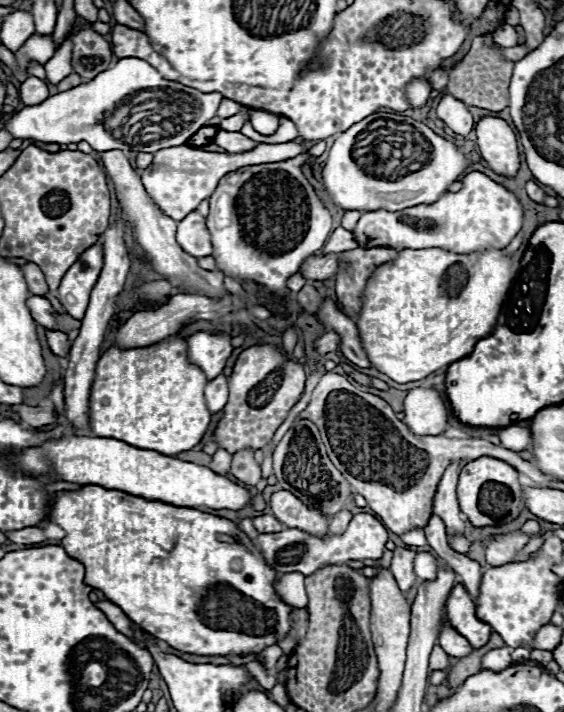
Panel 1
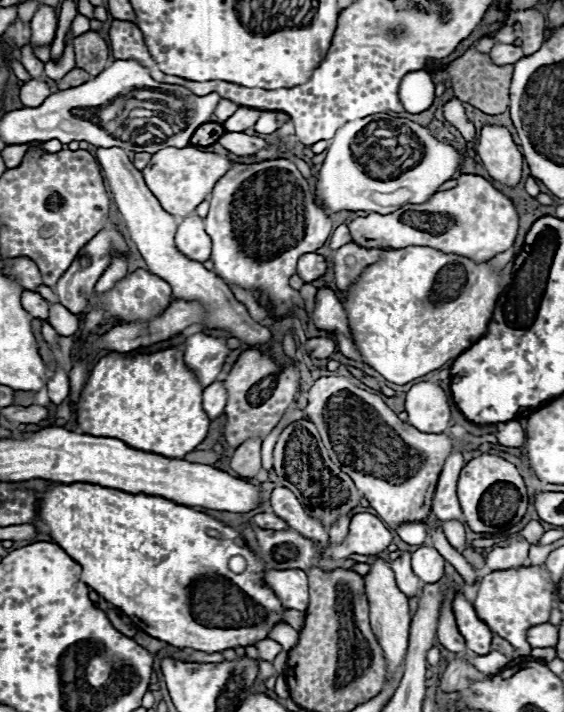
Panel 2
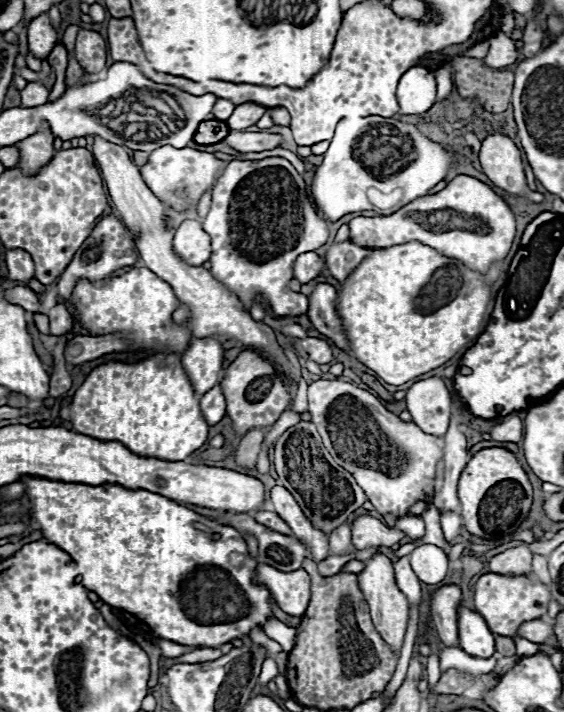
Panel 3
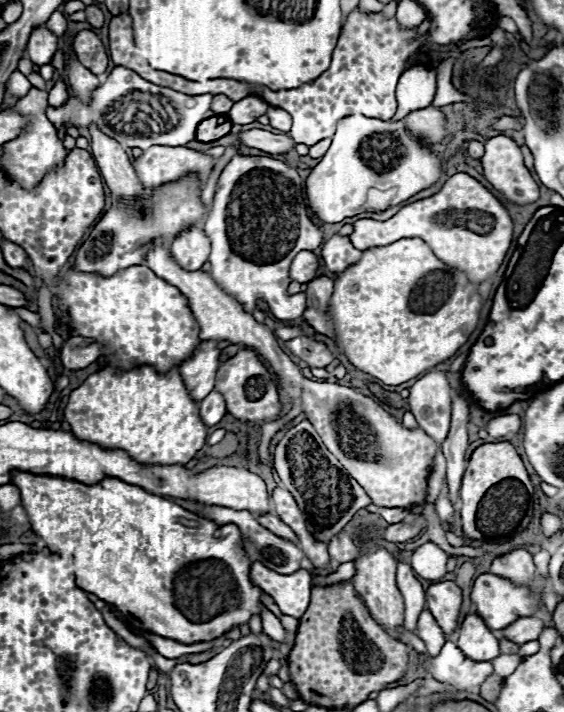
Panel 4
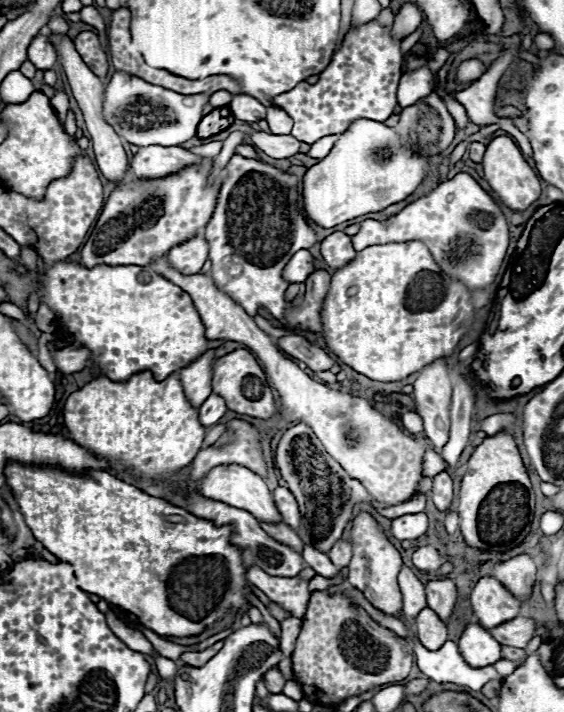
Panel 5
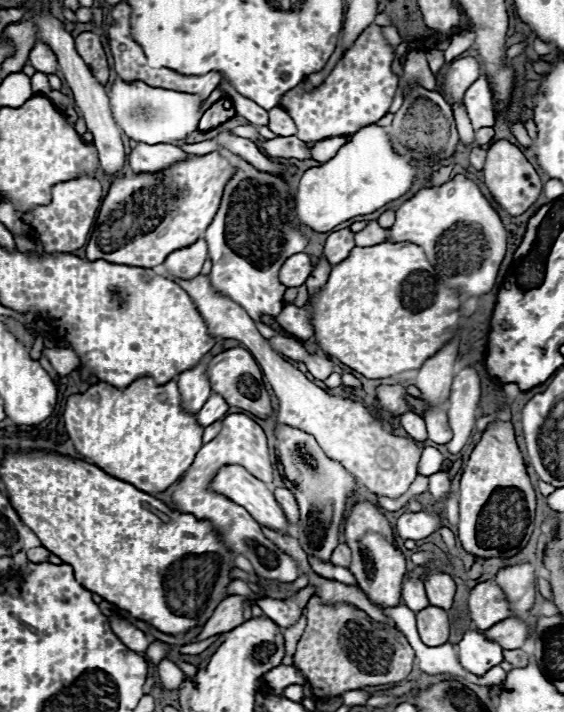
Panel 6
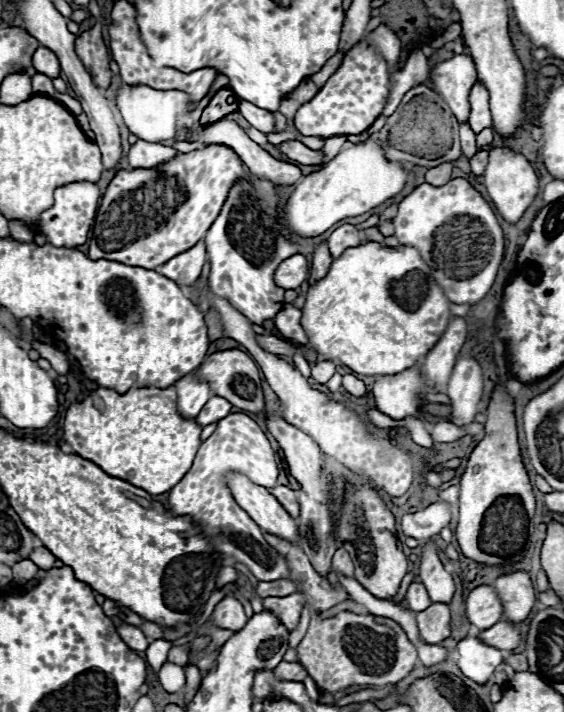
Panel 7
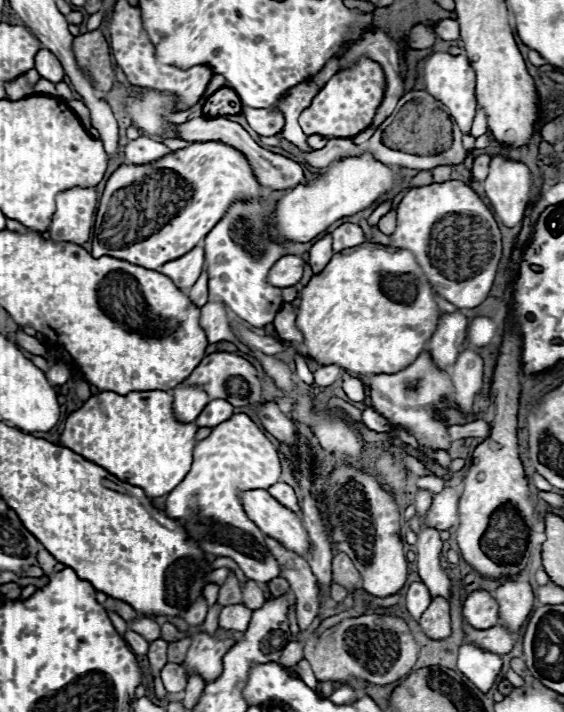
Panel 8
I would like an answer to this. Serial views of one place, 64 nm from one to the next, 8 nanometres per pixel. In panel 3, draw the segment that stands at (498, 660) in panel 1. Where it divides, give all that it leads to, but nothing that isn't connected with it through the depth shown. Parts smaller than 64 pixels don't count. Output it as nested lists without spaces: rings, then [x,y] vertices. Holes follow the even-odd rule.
[[[446,646],[442,650],[442,664],[440,664],[440,670],[446,672],[448,668],[456,668],[456,670],[462,670],[462,672],[468,672],[468,674],[490,674],[496,670],[496,662],[498,662],[498,654],[490,656],[490,658],[474,658],[470,654],[466,654],[464,650],[460,648],[450,648]]]

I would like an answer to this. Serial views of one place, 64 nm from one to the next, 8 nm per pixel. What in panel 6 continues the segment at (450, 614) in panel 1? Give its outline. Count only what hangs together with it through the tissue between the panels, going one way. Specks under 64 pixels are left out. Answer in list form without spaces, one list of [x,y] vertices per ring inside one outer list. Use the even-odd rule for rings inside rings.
[[[468,630],[458,642],[460,664],[472,674],[484,674],[504,660],[500,644],[488,640],[480,630]]]

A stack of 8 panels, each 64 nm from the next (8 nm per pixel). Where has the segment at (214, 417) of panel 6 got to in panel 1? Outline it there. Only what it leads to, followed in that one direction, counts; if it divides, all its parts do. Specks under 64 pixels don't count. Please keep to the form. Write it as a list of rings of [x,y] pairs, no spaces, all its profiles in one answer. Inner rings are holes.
[[[224,374],[212,378],[206,384],[206,402],[208,402],[208,408],[212,414],[220,412],[224,408],[224,404],[228,402],[228,382],[226,382]]]

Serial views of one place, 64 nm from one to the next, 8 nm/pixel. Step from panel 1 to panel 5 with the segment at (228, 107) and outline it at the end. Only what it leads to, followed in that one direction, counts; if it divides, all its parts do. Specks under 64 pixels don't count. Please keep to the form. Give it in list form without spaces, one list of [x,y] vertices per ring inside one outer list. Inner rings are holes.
[[[220,90],[220,92],[216,92],[216,94],[210,96],[210,102],[208,104],[210,104],[210,108],[224,108],[224,106],[230,104],[230,100],[232,100],[232,96],[228,92]]]

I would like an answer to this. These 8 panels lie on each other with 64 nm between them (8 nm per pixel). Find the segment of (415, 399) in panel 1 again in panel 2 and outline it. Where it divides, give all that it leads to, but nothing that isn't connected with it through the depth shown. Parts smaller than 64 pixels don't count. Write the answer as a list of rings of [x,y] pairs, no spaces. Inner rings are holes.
[[[428,382],[414,384],[406,394],[408,424],[426,434],[440,434],[450,422],[450,404],[446,392]]]

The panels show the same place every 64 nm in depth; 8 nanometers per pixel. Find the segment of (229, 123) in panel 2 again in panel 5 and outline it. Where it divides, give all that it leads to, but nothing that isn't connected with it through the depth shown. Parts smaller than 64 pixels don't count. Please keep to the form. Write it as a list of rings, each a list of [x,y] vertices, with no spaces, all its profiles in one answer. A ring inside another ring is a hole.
[[[246,94],[232,98],[230,112],[236,120],[244,120],[244,122],[258,122],[258,120],[266,118],[266,106]]]

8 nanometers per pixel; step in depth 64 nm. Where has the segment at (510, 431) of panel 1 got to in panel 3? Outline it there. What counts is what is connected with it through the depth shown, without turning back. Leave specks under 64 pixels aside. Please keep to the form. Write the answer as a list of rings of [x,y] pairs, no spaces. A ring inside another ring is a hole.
[[[508,416],[502,418],[494,428],[492,428],[492,438],[498,442],[514,442],[518,444],[522,438],[522,422],[518,416]]]

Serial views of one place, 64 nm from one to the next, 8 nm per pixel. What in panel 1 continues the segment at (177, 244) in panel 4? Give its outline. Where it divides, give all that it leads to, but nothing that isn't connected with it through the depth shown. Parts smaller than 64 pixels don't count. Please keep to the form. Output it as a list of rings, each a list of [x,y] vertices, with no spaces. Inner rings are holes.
[[[198,210],[190,212],[186,218],[178,222],[176,240],[194,258],[212,254],[212,236],[206,228],[206,218]]]

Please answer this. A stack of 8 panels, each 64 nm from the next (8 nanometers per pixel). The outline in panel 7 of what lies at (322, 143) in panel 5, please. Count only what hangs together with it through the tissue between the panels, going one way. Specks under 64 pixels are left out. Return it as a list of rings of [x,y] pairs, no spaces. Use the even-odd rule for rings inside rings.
[[[332,136],[332,138],[328,138],[326,142],[324,142],[324,146],[322,146],[322,154],[326,156],[326,158],[334,158],[338,152],[340,152],[340,148],[342,148],[342,144],[346,142],[348,138],[346,136]]]

